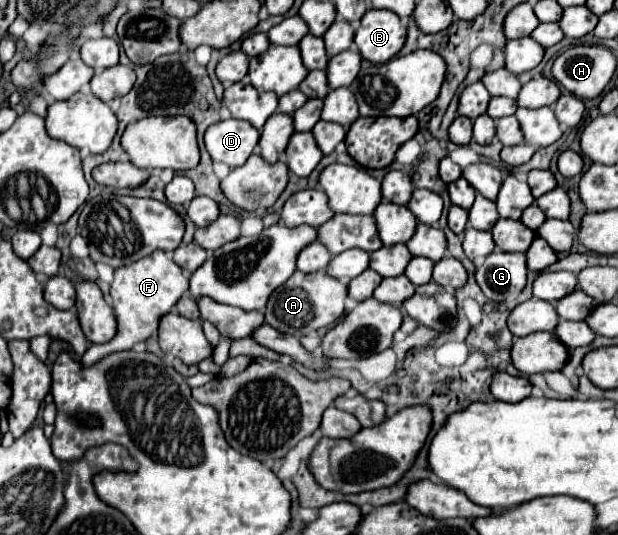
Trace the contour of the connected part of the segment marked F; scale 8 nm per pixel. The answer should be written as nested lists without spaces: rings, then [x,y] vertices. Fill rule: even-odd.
[[[154,251],[150,257],[144,257],[142,261],[116,269],[110,295],[118,319],[118,333],[108,343],[92,345],[82,355],[80,365],[90,367],[94,365],[94,361],[102,361],[102,357],[110,353],[132,349],[136,343],[142,343],[148,337],[152,337],[158,331],[158,321],[172,311],[172,307],[186,291],[188,291],[188,279],[184,277],[182,269],[164,251]]]

